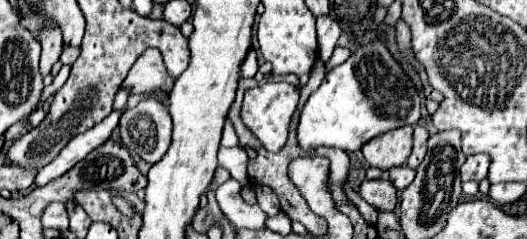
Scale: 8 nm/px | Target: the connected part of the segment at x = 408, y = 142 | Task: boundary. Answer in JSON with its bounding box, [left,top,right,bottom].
[361,125,413,171]

